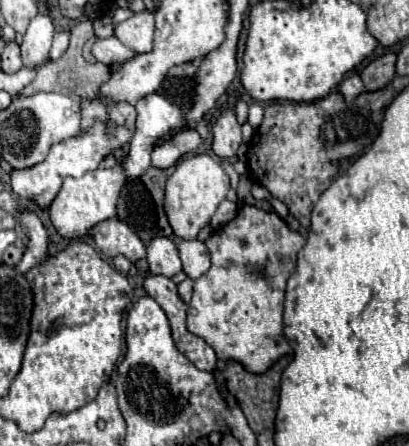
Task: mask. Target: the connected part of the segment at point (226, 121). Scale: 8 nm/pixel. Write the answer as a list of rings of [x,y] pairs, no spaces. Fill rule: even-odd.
[[[234,100],[228,102],[228,108],[222,112],[222,116],[212,126],[212,134],[214,134],[214,140],[212,140],[214,154],[222,160],[234,158],[242,144],[240,124],[236,122],[236,116],[234,116]]]

